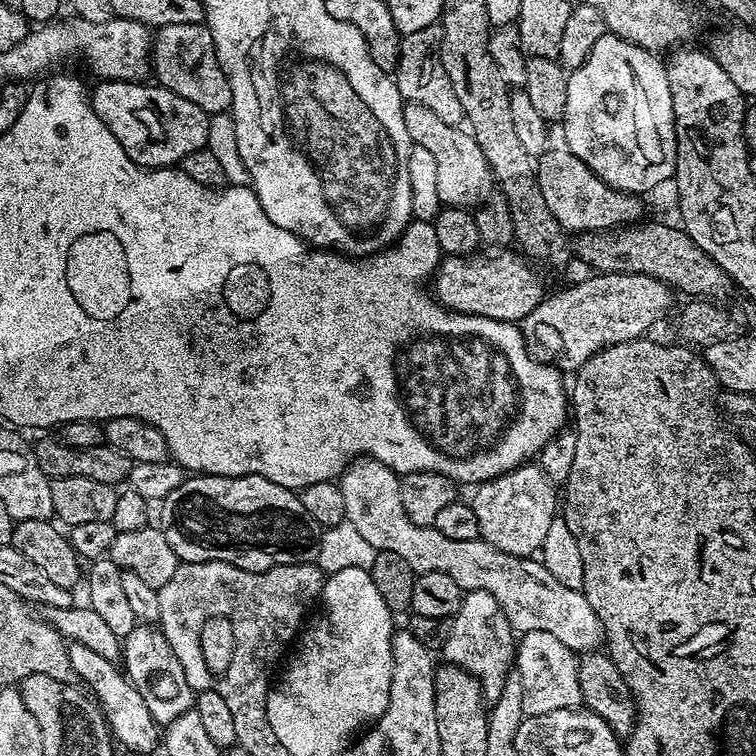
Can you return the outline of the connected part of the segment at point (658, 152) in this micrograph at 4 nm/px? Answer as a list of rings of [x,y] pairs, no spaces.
[[[606,34],[602,38],[598,38],[598,42],[594,42],[594,50],[590,50],[586,62],[582,66],[571,69],[568,85],[566,86],[566,110],[564,111],[562,127],[564,127],[565,140],[563,140],[563,143],[567,149],[580,158],[594,175],[600,178],[602,182],[608,184],[612,189],[624,193],[647,194],[652,186],[657,185],[658,182],[672,178],[675,174],[675,120],[674,109],[671,105],[670,85],[667,82],[667,70],[657,53],[648,52],[642,46],[638,46],[629,40],[624,40],[621,36]]]

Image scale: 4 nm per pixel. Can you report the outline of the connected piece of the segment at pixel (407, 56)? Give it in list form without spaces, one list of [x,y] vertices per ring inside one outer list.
[[[438,22],[426,26],[426,30],[414,30],[414,34],[403,37],[394,79],[405,101],[434,110],[434,114],[438,114],[442,122],[459,125],[464,120],[464,111],[462,102],[458,102],[458,94],[454,94],[454,86],[440,61],[440,47],[443,41],[444,31]]]

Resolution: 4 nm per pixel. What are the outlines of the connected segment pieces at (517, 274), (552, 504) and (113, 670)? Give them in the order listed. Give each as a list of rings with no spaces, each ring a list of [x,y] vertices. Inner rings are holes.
[[[512,250],[497,251],[500,252],[497,256],[444,256],[434,273],[435,299],[451,312],[495,320],[524,321],[526,314],[540,304],[546,289],[540,285],[540,276],[532,269],[535,267],[525,257],[508,251]]]
[[[525,462],[519,468],[510,470],[506,474],[496,476],[492,480],[485,480],[473,491],[476,493],[470,497],[474,515],[478,517],[480,539],[506,554],[531,557],[539,553],[542,542],[546,538],[546,530],[550,530],[550,522],[558,516],[558,492],[556,496],[555,491],[557,492],[557,489],[552,481],[536,462]]]
[[[68,644],[70,654],[70,666],[74,666],[77,677],[84,680],[83,687],[94,697],[100,705],[100,713],[112,731],[112,739],[121,749],[129,748],[132,752],[152,752],[162,740],[162,728],[157,724],[156,719],[150,714],[146,707],[142,694],[134,690],[134,686],[128,681],[128,677],[113,661],[102,658],[95,650],[89,650],[81,644]],[[121,744],[121,745],[120,745]]]

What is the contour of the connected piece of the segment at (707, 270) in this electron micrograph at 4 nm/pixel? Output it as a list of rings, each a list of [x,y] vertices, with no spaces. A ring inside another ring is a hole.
[[[657,222],[642,224],[633,223],[631,226],[614,227],[611,230],[582,232],[575,237],[574,252],[577,257],[581,256],[588,264],[593,264],[597,273],[602,272],[641,272],[650,278],[663,280],[675,291],[682,291],[690,298],[705,298],[725,303],[733,292],[736,292],[734,283],[724,269],[704,253],[702,248],[696,246],[689,234],[680,229],[669,228]]]

